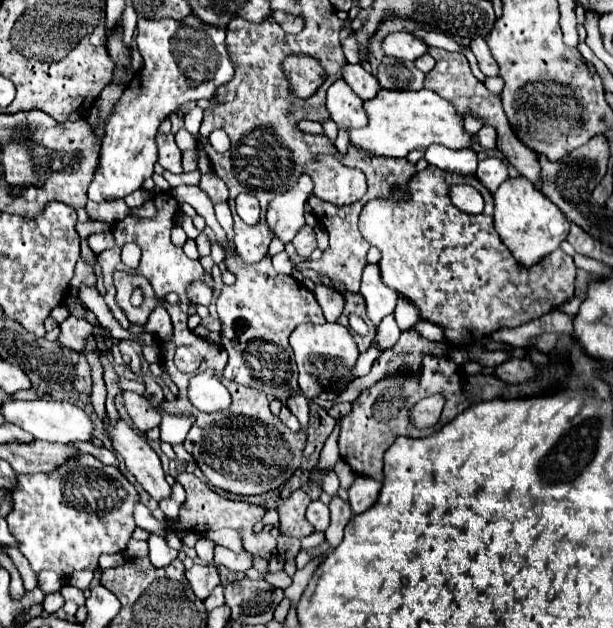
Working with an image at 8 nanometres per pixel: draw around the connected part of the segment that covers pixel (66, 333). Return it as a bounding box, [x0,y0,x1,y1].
[58,315,93,349]

